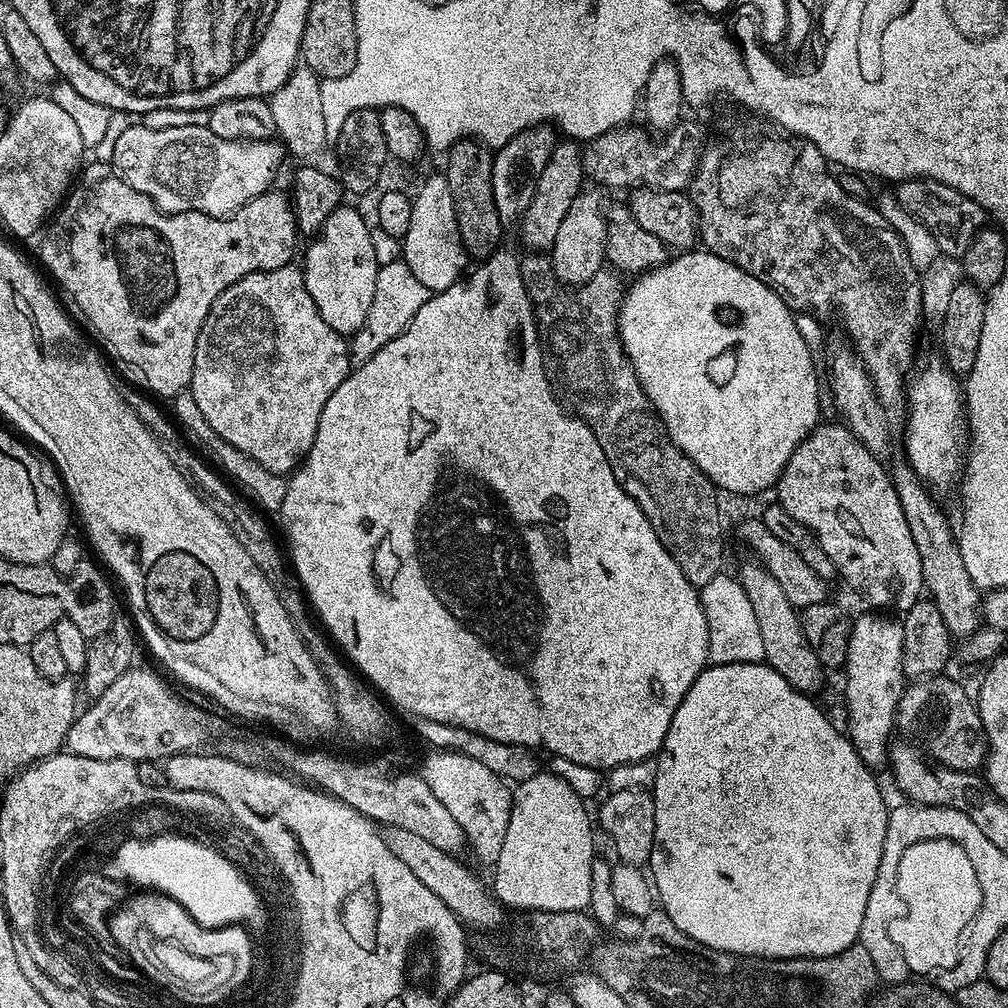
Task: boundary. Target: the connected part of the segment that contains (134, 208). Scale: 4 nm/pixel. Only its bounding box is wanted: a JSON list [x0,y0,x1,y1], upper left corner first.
[40,162,298,398]

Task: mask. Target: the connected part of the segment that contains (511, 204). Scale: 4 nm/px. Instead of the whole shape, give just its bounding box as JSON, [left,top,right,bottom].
[492,124,558,226]

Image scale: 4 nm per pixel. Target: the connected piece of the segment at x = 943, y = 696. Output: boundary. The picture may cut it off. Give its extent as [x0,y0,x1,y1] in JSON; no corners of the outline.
[895,675,988,772]

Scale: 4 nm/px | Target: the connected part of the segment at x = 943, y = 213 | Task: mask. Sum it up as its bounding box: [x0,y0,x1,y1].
[894,180,986,258]

